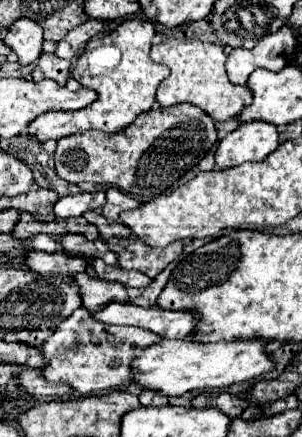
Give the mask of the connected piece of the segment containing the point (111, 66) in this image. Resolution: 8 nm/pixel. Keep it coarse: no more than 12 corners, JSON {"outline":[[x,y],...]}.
{"outline":[[151,21],[93,37],[71,75],[97,93],[27,127],[49,139],[115,133],[155,107],[169,77],[149,57]]}

